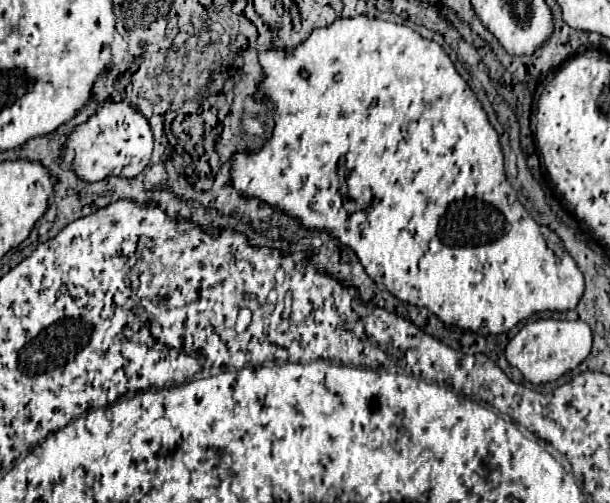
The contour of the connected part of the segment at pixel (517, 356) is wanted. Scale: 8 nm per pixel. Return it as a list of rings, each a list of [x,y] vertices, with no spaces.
[[[539,318],[527,322],[507,344],[505,354],[511,366],[519,368],[523,378],[531,384],[543,384],[561,378],[565,372],[577,368],[591,352],[591,328],[579,320]]]

